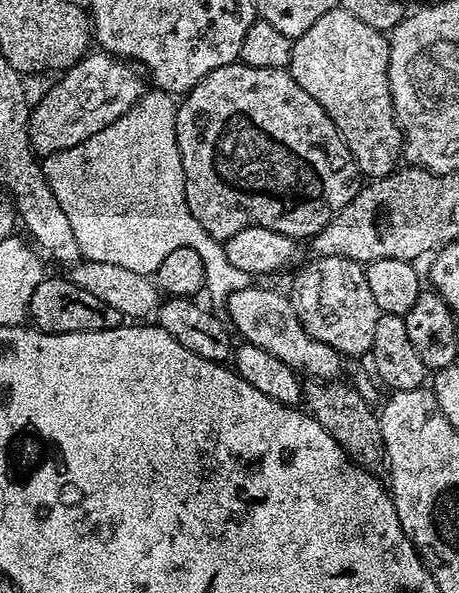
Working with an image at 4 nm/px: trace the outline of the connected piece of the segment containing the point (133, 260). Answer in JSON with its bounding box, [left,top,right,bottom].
[46,90,228,282]

